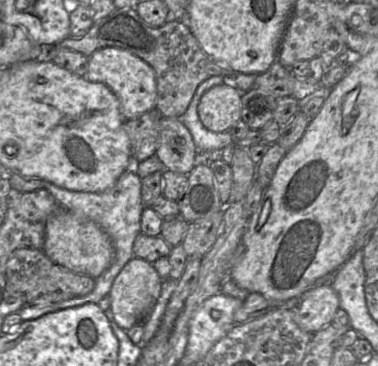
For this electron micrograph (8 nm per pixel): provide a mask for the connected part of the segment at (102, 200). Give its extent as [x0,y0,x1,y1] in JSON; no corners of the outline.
[17,170,145,321]

